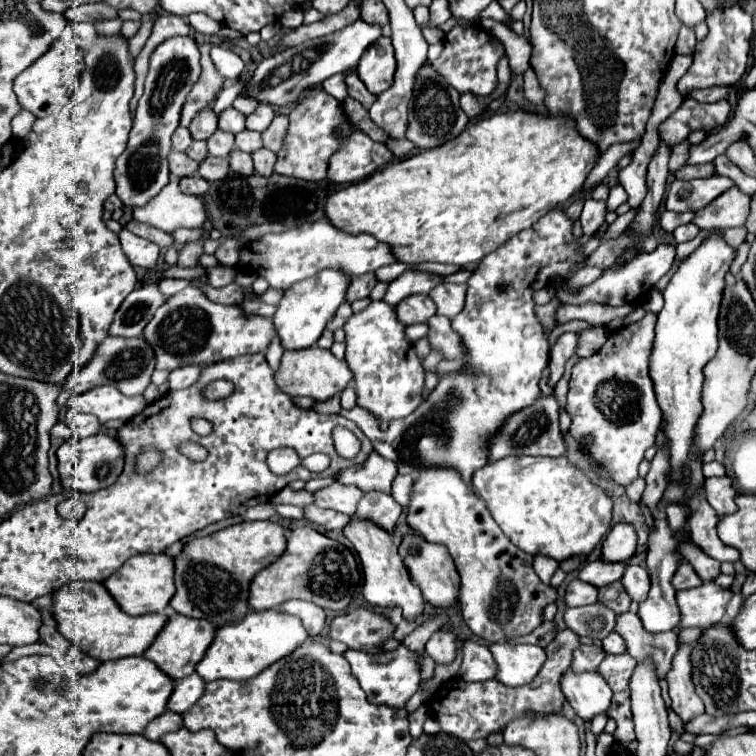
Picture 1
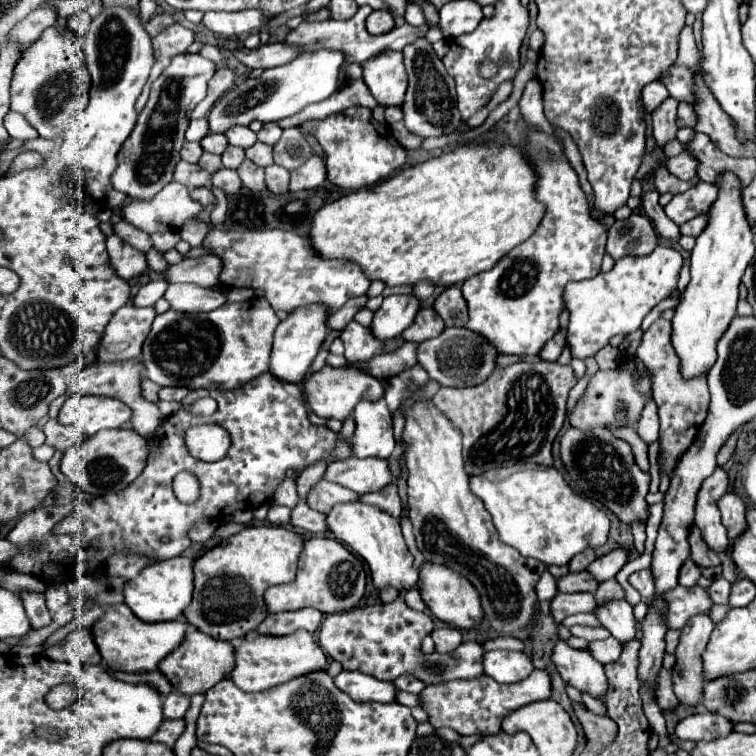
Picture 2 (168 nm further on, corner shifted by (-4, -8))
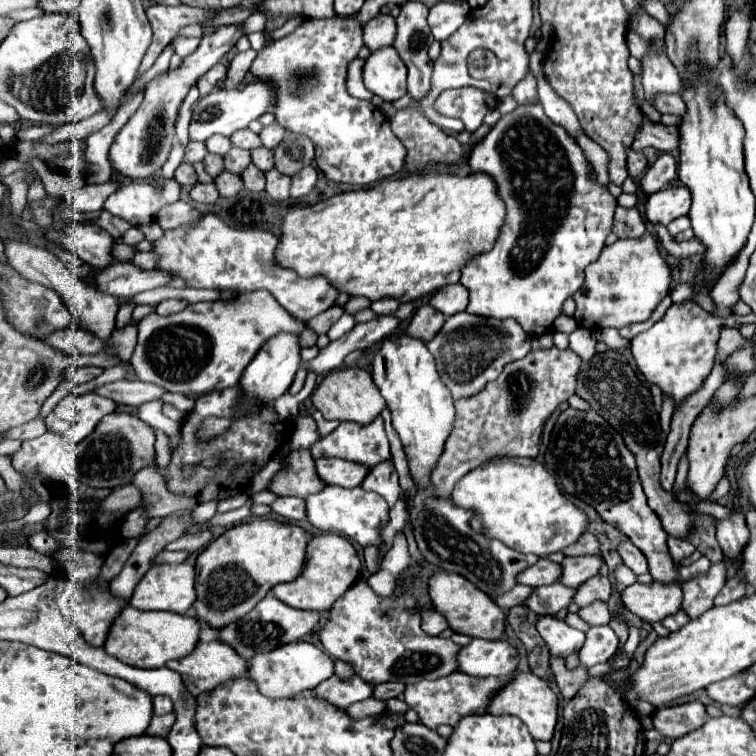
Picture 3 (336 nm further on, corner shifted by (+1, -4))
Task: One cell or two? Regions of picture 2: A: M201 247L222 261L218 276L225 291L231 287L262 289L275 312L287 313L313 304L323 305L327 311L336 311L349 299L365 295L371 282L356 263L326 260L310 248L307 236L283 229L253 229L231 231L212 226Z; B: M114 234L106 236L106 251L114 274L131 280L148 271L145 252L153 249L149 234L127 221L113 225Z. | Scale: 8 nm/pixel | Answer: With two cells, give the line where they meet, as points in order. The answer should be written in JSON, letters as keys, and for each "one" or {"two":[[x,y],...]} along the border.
{"A":"one","B":{"two":[[114,234],[129,243],[144,252]]}}

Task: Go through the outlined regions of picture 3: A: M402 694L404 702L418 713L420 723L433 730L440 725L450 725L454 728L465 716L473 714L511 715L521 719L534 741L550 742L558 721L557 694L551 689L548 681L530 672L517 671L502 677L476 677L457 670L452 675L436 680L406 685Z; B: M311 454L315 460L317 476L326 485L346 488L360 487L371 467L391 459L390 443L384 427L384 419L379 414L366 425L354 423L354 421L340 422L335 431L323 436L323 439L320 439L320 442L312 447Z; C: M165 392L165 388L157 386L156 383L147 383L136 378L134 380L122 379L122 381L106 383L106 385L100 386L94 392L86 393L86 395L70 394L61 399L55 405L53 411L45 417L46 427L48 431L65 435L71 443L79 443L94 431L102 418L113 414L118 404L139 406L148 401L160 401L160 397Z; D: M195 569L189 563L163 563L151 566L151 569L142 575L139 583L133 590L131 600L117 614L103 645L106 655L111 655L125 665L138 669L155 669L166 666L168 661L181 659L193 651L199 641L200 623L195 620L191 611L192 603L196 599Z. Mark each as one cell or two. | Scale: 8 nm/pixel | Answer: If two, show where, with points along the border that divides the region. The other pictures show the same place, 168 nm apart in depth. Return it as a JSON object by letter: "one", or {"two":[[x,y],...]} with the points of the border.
{"A":{"two":[[515,673],[513,680],[488,705],[488,713]]},"B":{"two":[[314,459],[319,456],[339,456],[370,467]]},"C":{"two":[[93,392],[104,395],[117,404]]},"D":{"two":[[127,603],[141,610],[188,613]]}}

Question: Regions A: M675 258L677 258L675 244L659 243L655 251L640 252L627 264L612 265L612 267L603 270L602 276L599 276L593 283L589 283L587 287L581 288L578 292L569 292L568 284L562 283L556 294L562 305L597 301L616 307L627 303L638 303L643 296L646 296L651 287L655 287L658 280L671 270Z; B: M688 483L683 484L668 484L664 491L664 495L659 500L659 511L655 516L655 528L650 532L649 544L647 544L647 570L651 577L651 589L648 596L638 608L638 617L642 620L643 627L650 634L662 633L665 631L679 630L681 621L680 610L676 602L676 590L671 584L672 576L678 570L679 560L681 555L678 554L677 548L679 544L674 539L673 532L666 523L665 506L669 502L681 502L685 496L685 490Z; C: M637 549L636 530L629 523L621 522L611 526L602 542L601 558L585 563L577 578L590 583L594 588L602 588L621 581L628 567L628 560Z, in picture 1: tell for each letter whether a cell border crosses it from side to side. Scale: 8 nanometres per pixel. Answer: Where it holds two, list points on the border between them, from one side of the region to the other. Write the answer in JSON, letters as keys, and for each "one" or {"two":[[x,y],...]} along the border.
{"A":"one","B":"one","C":{"two":[[600,558],[608,561],[620,560],[627,562]]}}

